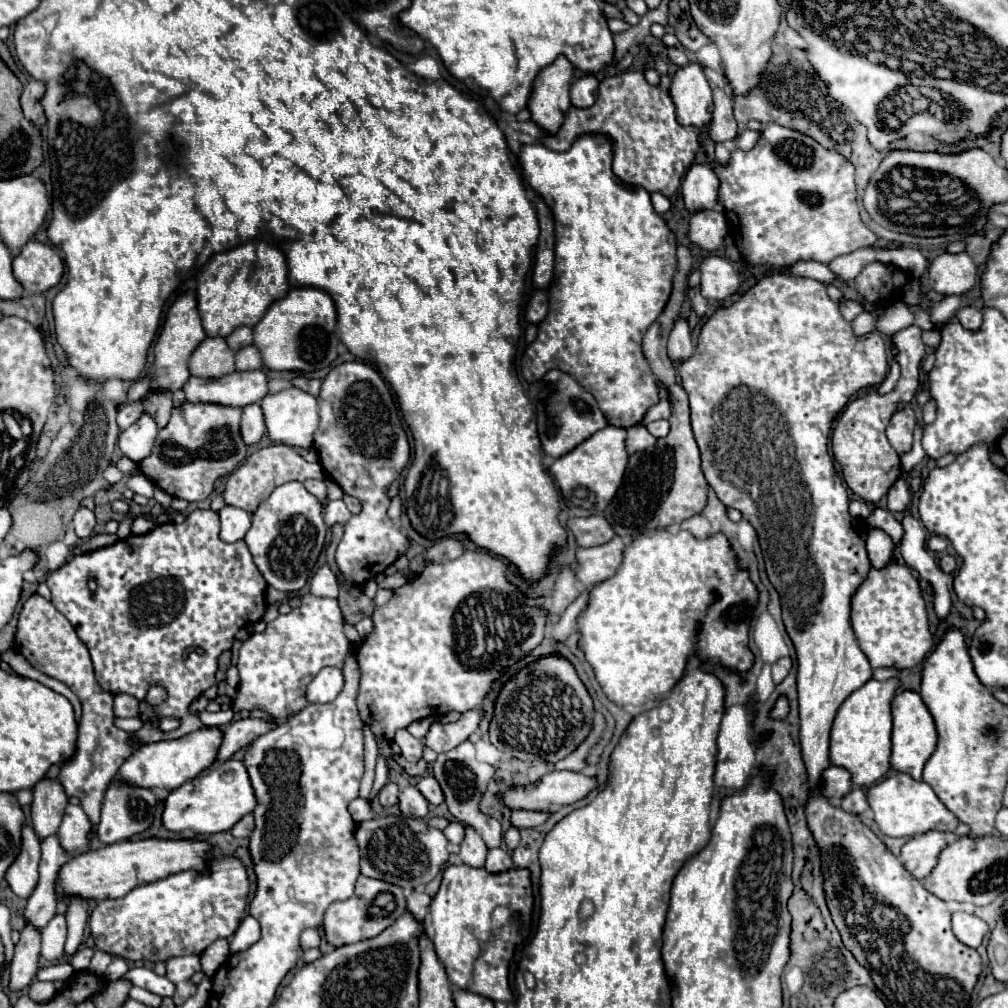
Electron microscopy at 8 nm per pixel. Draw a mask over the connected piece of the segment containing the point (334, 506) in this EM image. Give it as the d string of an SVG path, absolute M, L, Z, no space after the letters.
M328 501L326 509L324 509L324 521L328 527L332 527L334 523L346 523L352 517L352 513L348 511L348 507L344 505L344 501Z

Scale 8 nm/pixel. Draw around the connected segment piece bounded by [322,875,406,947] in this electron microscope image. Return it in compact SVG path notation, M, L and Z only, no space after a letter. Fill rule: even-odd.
M360 875L360 877L358 877L358 883L356 883L356 893L354 893L350 899L346 899L346 901L336 901L336 903L332 903L332 905L328 907L328 911L326 911L326 915L324 915L322 927L324 927L324 933L326 933L328 943L334 943L336 947L342 947L342 945L350 945L350 943L358 943L358 941L376 937L376 935L382 933L386 927L390 927L404 911L406 911L406 897L404 897L404 893L402 893L402 887ZM380 893L388 893L388 895L390 895L390 901L388 901L386 907L384 907L384 911L386 911L384 917L374 917L370 909L372 909L374 899L376 899Z

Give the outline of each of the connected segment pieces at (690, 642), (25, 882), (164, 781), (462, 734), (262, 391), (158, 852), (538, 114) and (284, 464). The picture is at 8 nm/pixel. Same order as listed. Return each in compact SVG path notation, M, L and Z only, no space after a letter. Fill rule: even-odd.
M658 529L652 535L634 537L634 541L624 547L624 559L616 575L590 589L588 605L576 619L576 631L580 633L578 647L584 651L596 681L612 703L620 707L644 705L670 693L684 675L686 659L694 653L706 663L718 659L722 665L746 673L754 659L748 649L748 627L756 599L756 587L746 571L736 569L734 551L722 533L696 539L682 529ZM716 595L720 595L718 601L714 601ZM696 623L702 623L702 631L696 631Z
M30 825L22 827L22 845L14 863L6 871L6 881L20 897L28 897L38 883L40 841Z
M204 727L194 733L188 733L180 739L172 741L158 741L158 743L148 743L140 745L118 769L120 781L132 787L142 787L142 789L166 789L174 791L186 781L192 781L198 777L204 769L208 769L214 759L216 759L216 749L220 747L222 733L216 727Z
M472 709L472 711L466 711L460 717L460 721L456 721L456 723L448 723L448 725L436 723L430 727L424 743L426 743L426 747L434 749L436 753L450 751L450 749L458 747L460 743L464 743L468 739L468 735L478 729L478 723L482 721L482 717L484 717L482 709Z
M262 369L240 373L234 371L220 379L190 377L184 385L188 403L214 403L224 407L246 407L258 403L268 393L268 379Z
M142 839L142 841L120 841L102 845L96 851L74 855L58 871L58 897L82 897L86 901L96 899L118 899L142 883L152 883L168 875L196 869L206 869L210 845L204 841L170 841L170 839Z
M560 55L552 65L544 67L534 79L528 109L532 113L532 121L548 133L556 133L556 129L564 121L564 113L570 107L568 89L572 75L572 63L564 55Z
M270 445L256 453L252 453L244 465L240 465L226 481L224 487L224 503L254 513L258 505L270 497L270 493L288 481L306 481L306 479L326 479L326 473L320 463L308 463L304 457L296 453L290 445Z

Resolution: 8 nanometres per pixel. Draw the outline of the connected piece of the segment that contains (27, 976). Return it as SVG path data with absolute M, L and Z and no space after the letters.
M26 925L20 933L20 943L16 945L16 955L10 965L10 983L8 989L18 993L26 989L38 971L38 957L40 957L40 931Z

